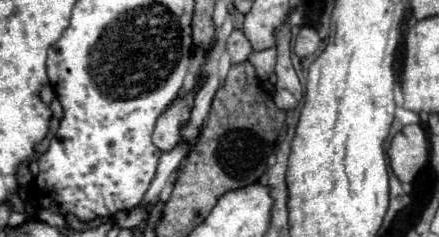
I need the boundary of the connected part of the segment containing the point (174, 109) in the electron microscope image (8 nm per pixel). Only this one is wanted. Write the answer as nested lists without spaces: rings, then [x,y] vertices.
[[[197,76],[195,86],[189,92],[177,96],[169,104],[169,108],[159,116],[159,120],[155,122],[153,144],[157,148],[161,148],[163,152],[169,152],[169,150],[173,150],[179,144],[179,140],[181,140],[181,128],[189,122],[195,94],[197,94],[199,86],[203,86],[205,82],[207,82],[205,76]]]

